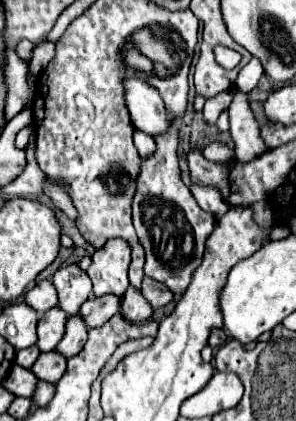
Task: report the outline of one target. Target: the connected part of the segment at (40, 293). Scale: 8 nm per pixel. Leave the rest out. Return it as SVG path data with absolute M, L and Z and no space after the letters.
M42 280L38 282L24 298L24 302L34 308L38 314L48 312L50 308L56 306L56 290L52 290L52 282L50 280Z

